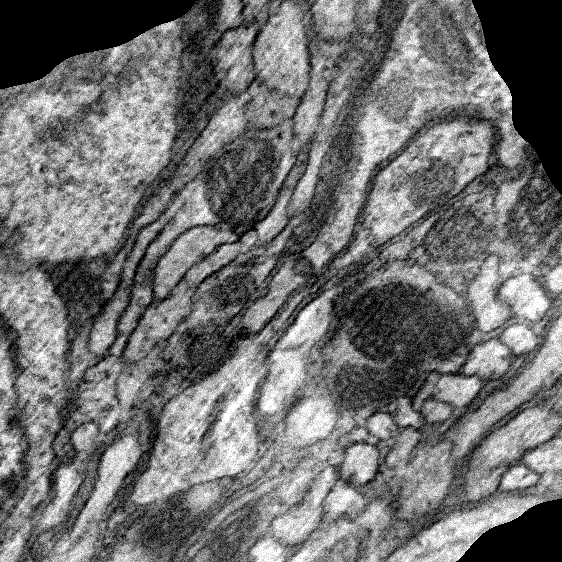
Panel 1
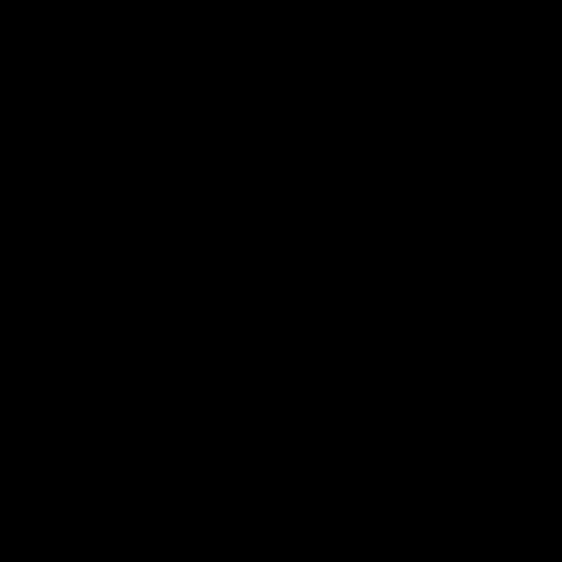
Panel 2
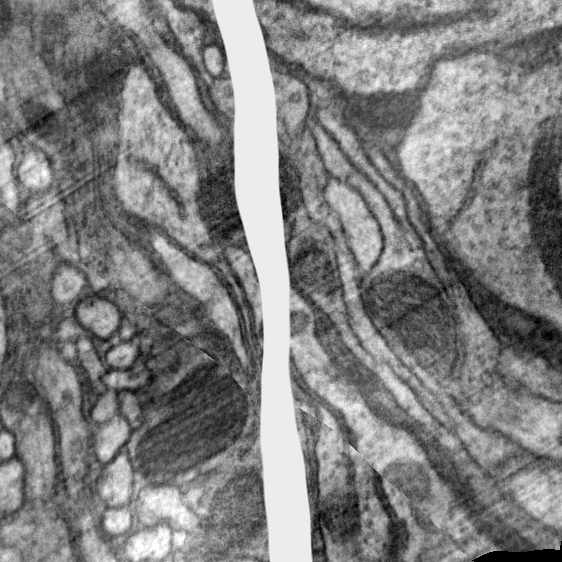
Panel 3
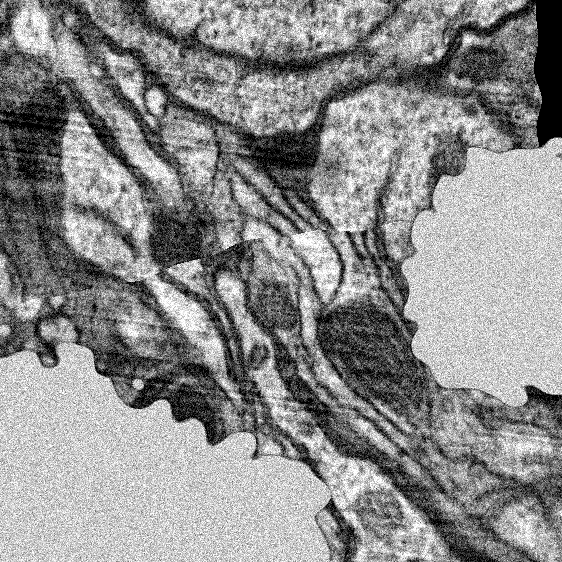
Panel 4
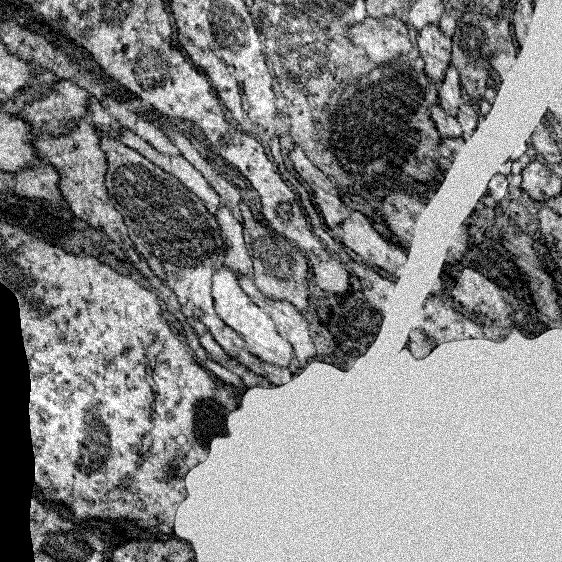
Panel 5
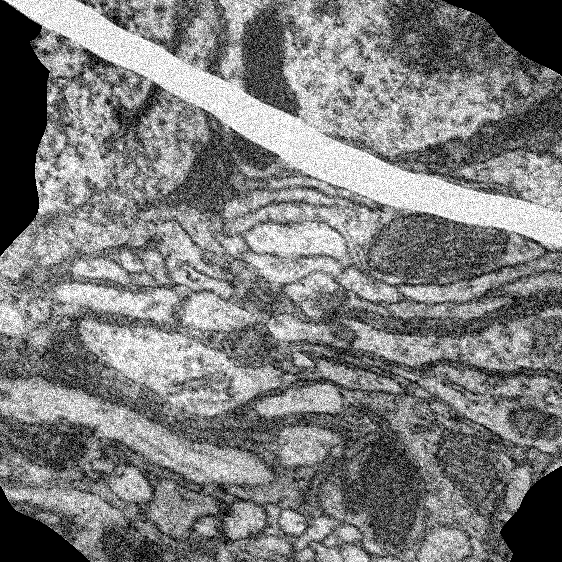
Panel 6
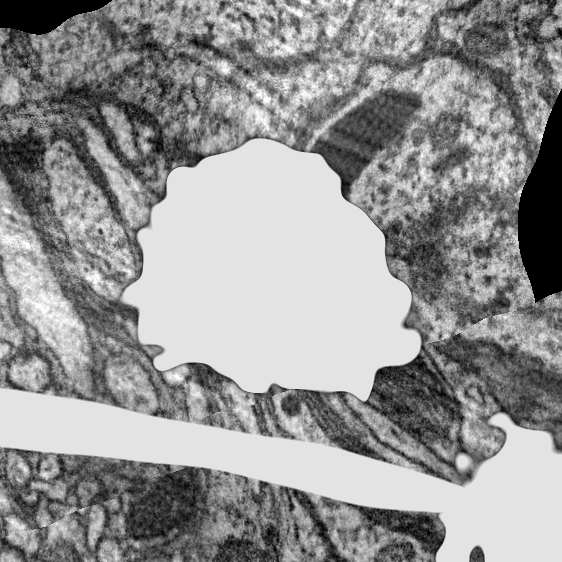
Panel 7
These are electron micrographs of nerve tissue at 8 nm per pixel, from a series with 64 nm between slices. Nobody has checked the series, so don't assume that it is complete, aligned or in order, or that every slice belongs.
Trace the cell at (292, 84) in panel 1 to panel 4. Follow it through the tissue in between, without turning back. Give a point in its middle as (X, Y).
(526, 456)

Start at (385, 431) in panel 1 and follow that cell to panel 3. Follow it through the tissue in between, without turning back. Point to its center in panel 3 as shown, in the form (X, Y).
(120, 359)

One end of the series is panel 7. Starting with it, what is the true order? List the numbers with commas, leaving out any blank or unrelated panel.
7, 6, 5, 4, 3, 1

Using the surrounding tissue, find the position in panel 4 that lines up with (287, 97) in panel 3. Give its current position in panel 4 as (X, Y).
(195, 143)

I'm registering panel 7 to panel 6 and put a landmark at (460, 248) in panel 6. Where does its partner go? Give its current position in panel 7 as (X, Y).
(404, 391)

